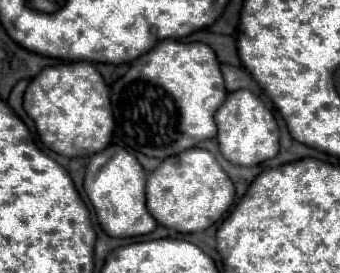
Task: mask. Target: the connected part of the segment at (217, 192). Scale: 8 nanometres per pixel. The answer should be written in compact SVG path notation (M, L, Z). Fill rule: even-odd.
M190 148L166 158L146 182L146 206L158 224L176 232L200 232L216 224L232 206L235 189L216 156L202 148Z

